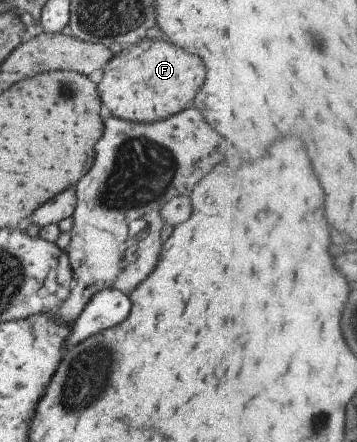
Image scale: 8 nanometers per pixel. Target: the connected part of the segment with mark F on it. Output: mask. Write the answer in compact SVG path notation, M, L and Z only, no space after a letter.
M141 38L127 48L121 48L105 63L102 72L96 90L103 110L130 122L155 122L181 111L195 97L205 79L199 57L159 38Z

